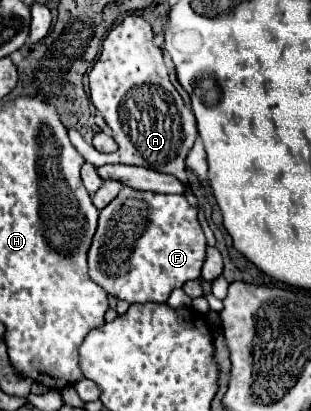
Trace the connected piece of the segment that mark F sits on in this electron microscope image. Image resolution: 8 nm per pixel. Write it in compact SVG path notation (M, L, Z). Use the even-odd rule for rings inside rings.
M123 187L119 195L99 213L99 227L89 247L89 275L117 299L125 299L129 303L165 303L175 287L183 287L185 281L201 275L205 247L207 243L197 221L197 209L191 207L183 195L145 193Z

